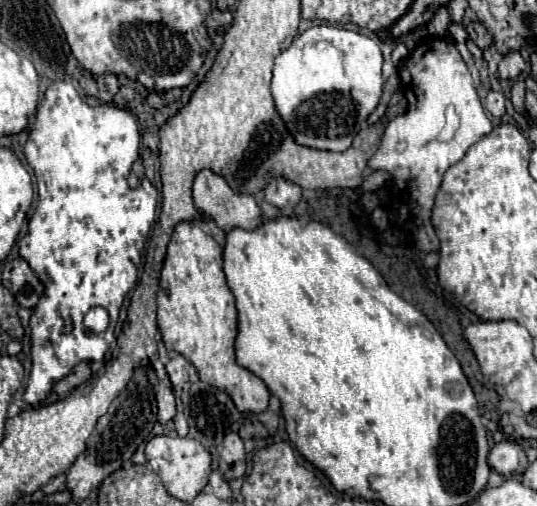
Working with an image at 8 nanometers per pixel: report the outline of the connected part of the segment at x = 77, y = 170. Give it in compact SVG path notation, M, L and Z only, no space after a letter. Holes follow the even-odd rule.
M55 80L51 82L51 86L47 88L43 100L37 104L37 116L35 116L35 124L29 132L29 138L25 142L25 158L27 158L27 164L33 168L35 172L35 178L37 178L37 190L39 190L39 202L37 202L37 208L35 208L35 214L31 216L29 220L29 232L19 240L19 254L21 258L25 258L31 266L31 270L37 274L37 278L41 278L43 286L45 286L45 294L39 298L37 306L33 308L33 314L31 314L31 360L33 360L33 368L31 368L31 374L29 374L29 382L27 382L27 388L25 388L25 394L23 394L23 400L31 406L39 406L41 402L45 402L51 392L53 392L53 386L63 380L65 376L71 374L73 366L77 366L79 362L101 362L109 350L109 344L115 340L113 336L113 330L115 330L115 324L117 324L117 318L119 318L119 308L125 300L125 296L128 296L131 290L134 289L137 282L137 276L139 276L139 266L141 266L141 250L145 248L145 240L149 236L152 226L155 224L156 212L157 212L157 188L146 178L144 177L141 181L140 187L131 190L125 182L125 174L129 176L131 172L131 164L137 160L137 152L139 152L139 128L137 128L137 122L135 118L127 112L127 110L121 110L121 108L115 108L113 104L101 104L101 106L90 106L86 103L79 92L75 90L75 86L67 80ZM95 306L101 306L109 312L109 328L101 334L95 334L91 332L85 324L83 324L83 316L95 308ZM63 316L73 316L77 318L77 340L71 340L67 338L61 328L63 328Z

